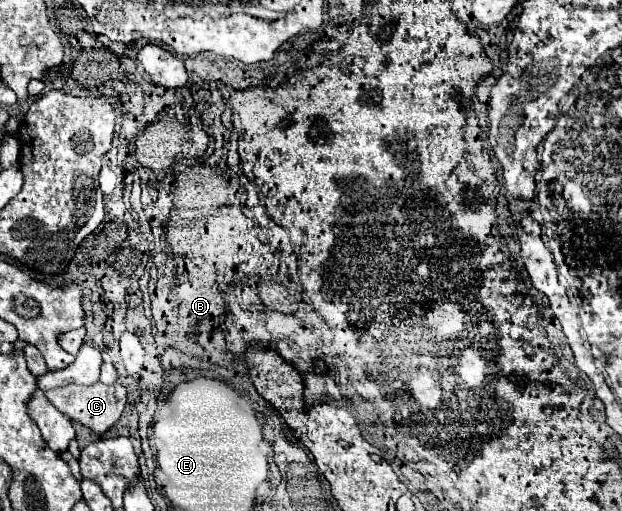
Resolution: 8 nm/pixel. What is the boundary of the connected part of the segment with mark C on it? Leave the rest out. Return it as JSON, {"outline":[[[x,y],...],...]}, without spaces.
{"outline":[[[96,382],[90,386],[68,384],[62,388],[46,390],[44,394],[50,400],[50,404],[54,404],[64,416],[68,416],[72,422],[78,422],[90,428],[94,434],[104,434],[110,426],[114,426],[122,416],[124,404],[126,404],[126,388],[122,384],[112,384],[112,386],[106,386],[102,382]]]}

